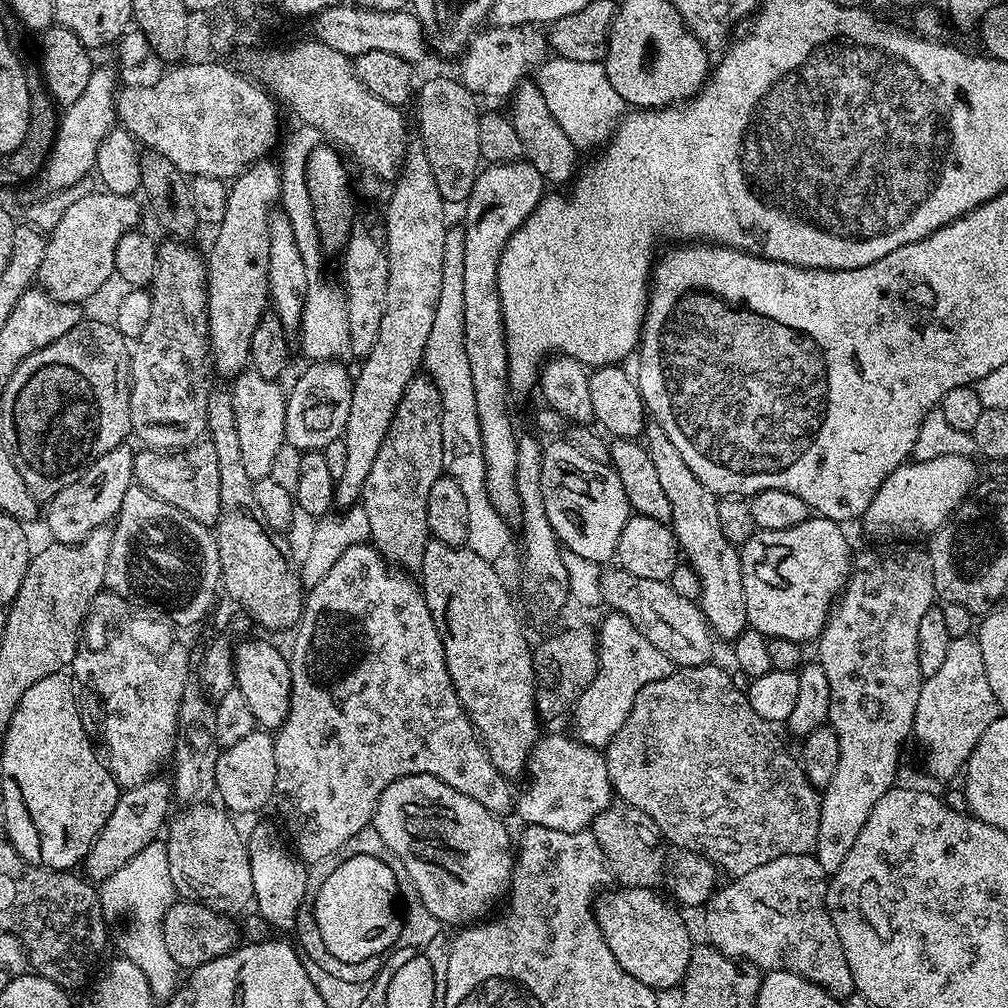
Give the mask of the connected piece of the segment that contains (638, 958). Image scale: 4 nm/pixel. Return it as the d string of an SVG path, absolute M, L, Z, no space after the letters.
M620 886L617 889L617 892L601 891L594 901L594 911L606 946L610 946L610 954L618 958L618 966L622 966L626 974L638 978L638 982L650 986L653 990L672 990L683 985L694 941L684 925L683 918L675 912L677 909L667 899L664 901L659 896L659 891L650 888Z

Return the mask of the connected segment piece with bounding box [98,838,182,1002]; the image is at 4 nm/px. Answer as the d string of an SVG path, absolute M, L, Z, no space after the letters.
M157 838L150 842L150 846L146 846L146 850L138 850L138 854L134 854L134 858L130 858L122 870L117 870L110 878L103 880L98 891L105 917L129 916L132 919L132 925L124 932L123 959L137 964L142 974L148 976L150 990L157 1001L171 1000L182 972L176 967L174 958L170 958L164 937L164 915L177 899L176 887L170 878L170 862L166 858L164 840Z

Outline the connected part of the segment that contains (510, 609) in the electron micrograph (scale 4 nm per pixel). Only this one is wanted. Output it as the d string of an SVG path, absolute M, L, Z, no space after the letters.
M429 539L418 572L419 575L424 575L422 587L426 606L430 606L434 626L438 626L446 654L446 670L450 670L458 702L462 702L470 722L476 727L476 734L487 750L490 762L494 762L503 776L523 777L532 748L542 735L542 720L536 711L534 648L532 644L528 645L528 640L524 637L520 616L512 605L512 596L508 593L503 578L492 568L495 568L493 561L474 554L467 546L455 548Z

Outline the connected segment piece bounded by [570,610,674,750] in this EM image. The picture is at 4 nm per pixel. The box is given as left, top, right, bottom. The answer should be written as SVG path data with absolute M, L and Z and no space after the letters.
M613 610L607 614L609 616L598 625L597 673L570 712L570 719L576 727L575 739L601 750L607 749L622 722L626 722L638 690L642 690L642 686L650 686L650 682L658 682L658 678L666 678L674 671L670 658L644 638L631 624L629 617Z

